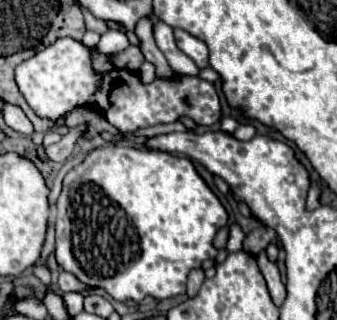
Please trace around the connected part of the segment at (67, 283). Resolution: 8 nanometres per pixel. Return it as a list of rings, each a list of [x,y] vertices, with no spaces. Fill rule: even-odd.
[[[62,271],[62,273],[58,275],[58,287],[60,287],[60,291],[78,291],[78,293],[90,291],[90,287],[86,287],[86,285],[80,283],[72,273],[66,273],[66,271]]]

